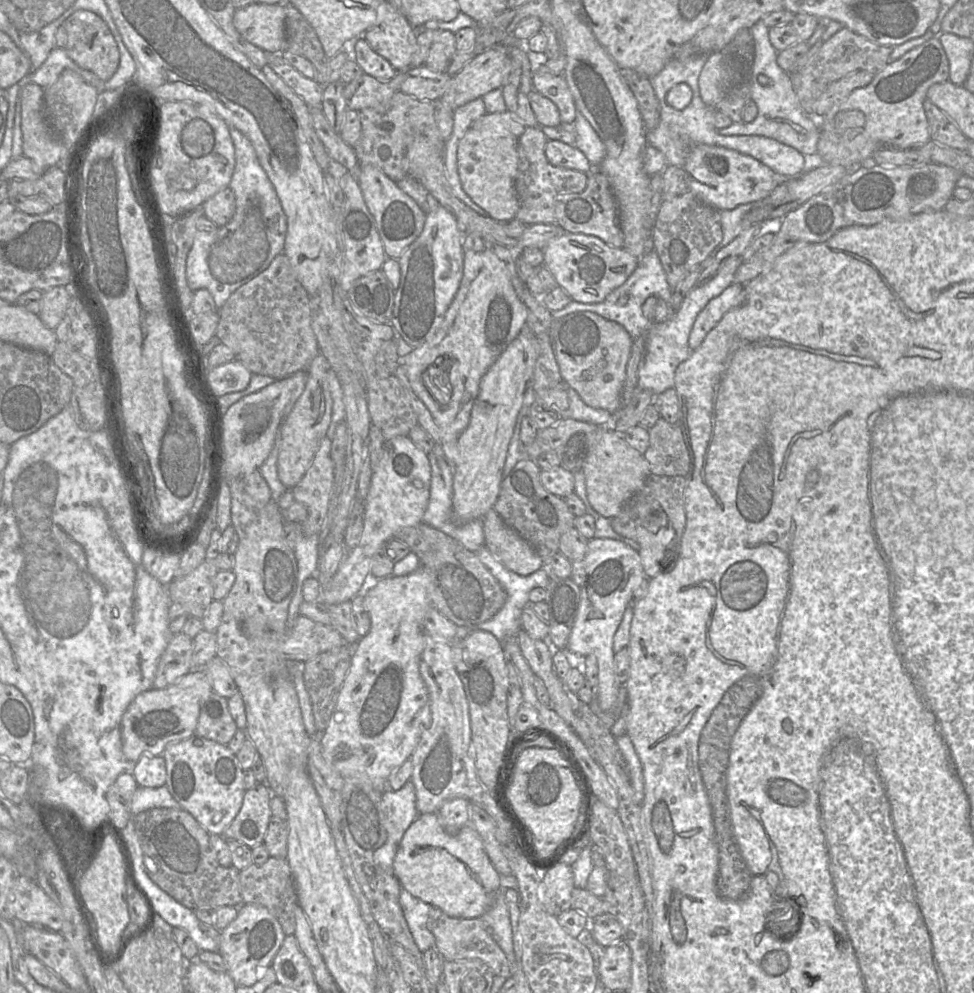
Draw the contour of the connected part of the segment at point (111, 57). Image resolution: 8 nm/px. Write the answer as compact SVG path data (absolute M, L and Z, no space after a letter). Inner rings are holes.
M77 10L67 17L57 31L58 47L81 68L94 73L101 80L109 80L117 71L120 53L117 43L105 21L87 10Z

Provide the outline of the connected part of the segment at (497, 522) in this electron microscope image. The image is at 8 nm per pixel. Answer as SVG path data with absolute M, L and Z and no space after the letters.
M494 509L480 519L483 523L485 545L507 569L527 576L542 568L543 559Z

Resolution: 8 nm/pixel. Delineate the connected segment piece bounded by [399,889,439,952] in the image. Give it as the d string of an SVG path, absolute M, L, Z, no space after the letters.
M401 890L400 905L411 935L420 951L434 948L435 938L428 928L430 913L439 910L434 906L413 897L406 890Z

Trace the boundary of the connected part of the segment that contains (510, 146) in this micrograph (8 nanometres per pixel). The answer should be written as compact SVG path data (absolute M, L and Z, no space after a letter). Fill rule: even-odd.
M509 111L485 114L470 125L458 144L457 168L463 190L489 217L499 222L510 222L516 218L519 210L515 187L517 144L526 128L525 124Z

